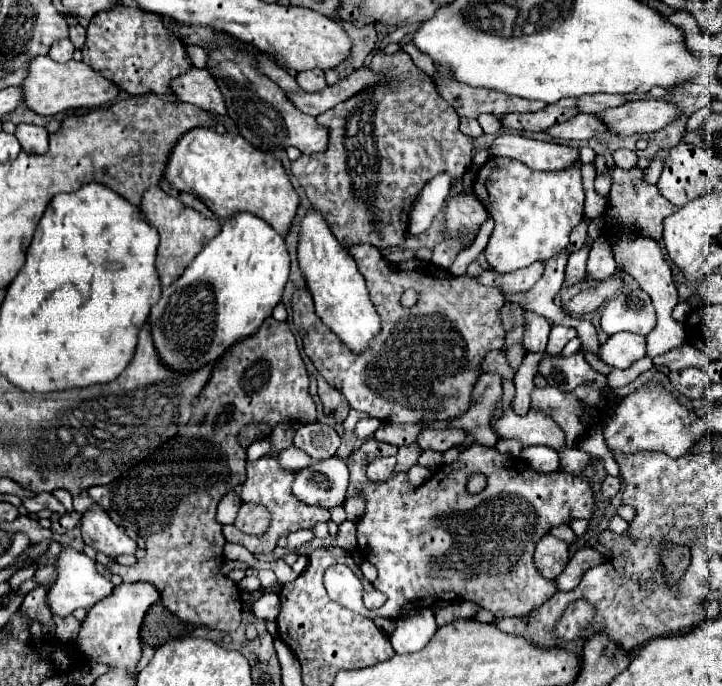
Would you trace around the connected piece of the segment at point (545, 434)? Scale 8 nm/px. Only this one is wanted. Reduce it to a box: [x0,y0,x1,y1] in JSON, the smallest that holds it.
[495,404,565,453]

